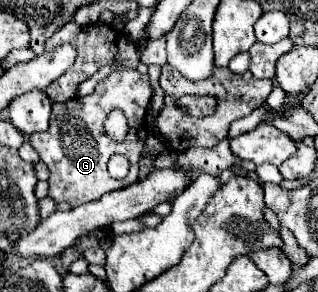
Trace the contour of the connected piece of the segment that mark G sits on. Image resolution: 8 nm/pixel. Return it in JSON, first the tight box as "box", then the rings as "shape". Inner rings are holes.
{"box":[30,68,152,206],"shape":[[[122,68],[122,70],[114,70],[104,80],[100,80],[92,94],[70,100],[68,104],[52,106],[50,128],[46,132],[36,132],[30,136],[30,144],[36,148],[42,162],[50,170],[50,180],[48,180],[50,198],[54,198],[56,202],[64,200],[70,206],[82,206],[86,202],[98,200],[104,192],[120,190],[120,188],[126,188],[128,182],[136,182],[138,162],[134,160],[134,152],[142,152],[144,148],[144,136],[146,136],[144,112],[146,112],[150,94],[152,94],[152,88],[146,74],[140,74],[138,70]],[[114,108],[126,110],[126,118],[130,124],[128,138],[126,142],[120,142],[120,144],[112,142],[102,128],[102,122]],[[116,152],[124,154],[130,162],[130,174],[124,180],[114,180],[106,172],[106,162]]]}

